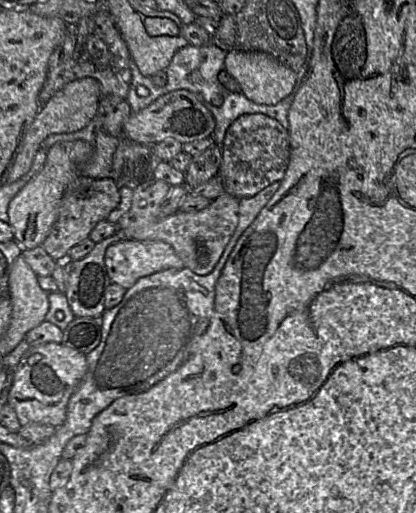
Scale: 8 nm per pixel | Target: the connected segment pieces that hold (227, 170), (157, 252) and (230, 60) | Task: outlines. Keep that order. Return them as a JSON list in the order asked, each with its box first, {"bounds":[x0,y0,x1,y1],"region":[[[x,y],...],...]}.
[{"bounds":[218,114,291,198],"region":[[[244,114],[228,128],[221,149],[222,163],[218,175],[226,193],[238,198],[252,197],[283,179],[291,154],[289,130],[267,115]]]},{"bounds":[104,239,184,289],"region":[[[127,239],[113,243],[105,251],[104,263],[111,283],[126,289],[133,287],[140,278],[153,273],[172,268],[184,268],[183,261],[170,244],[153,240]]]},{"bounds":[224,51,297,104],"region":[[[259,51],[227,52],[224,70],[237,80],[240,91],[257,104],[277,104],[292,92],[297,81],[297,72],[280,63],[272,55]]]}]

